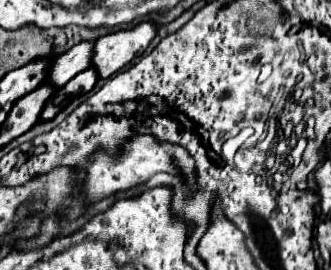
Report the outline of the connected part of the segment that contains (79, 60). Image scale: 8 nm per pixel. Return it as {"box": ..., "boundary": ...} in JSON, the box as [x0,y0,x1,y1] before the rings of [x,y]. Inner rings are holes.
{"box":[47,41,95,89],"boundary":[[[83,41],[79,45],[73,45],[69,51],[53,59],[51,71],[47,81],[53,83],[57,89],[61,89],[69,79],[73,79],[77,73],[91,67],[93,59],[93,45],[95,41]]]}

